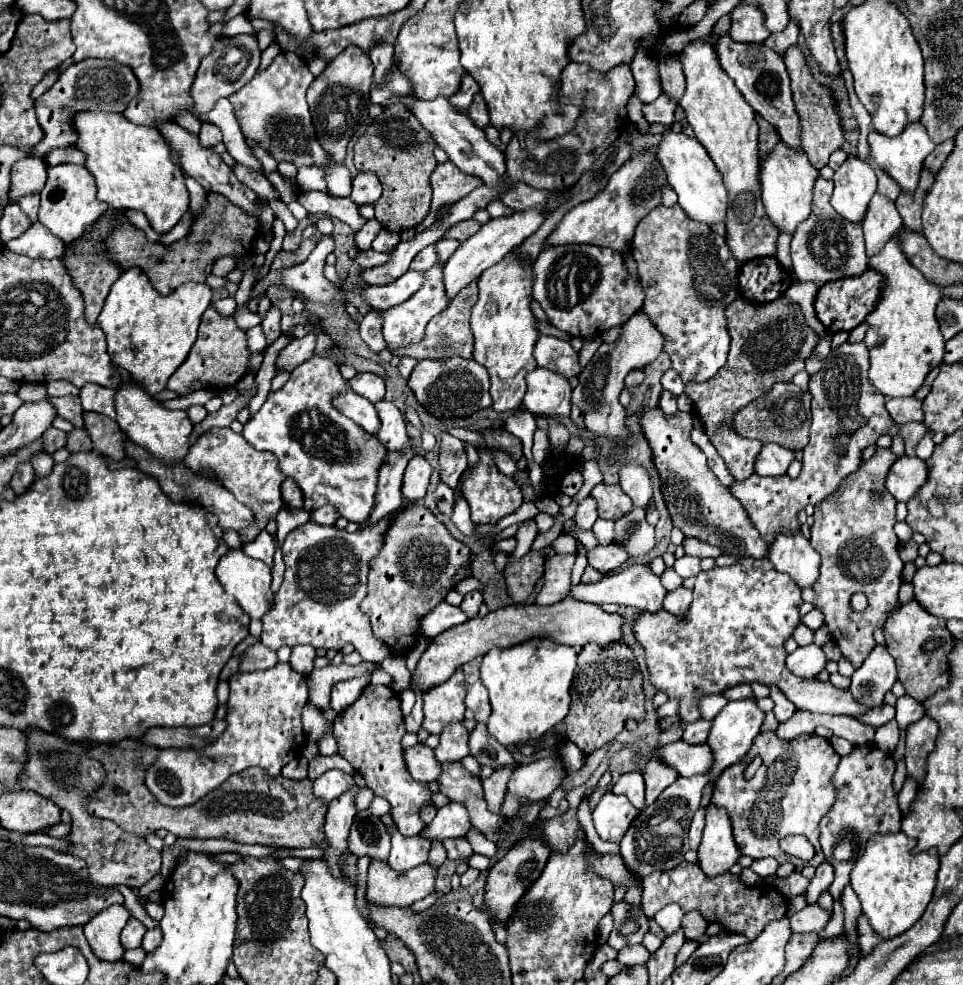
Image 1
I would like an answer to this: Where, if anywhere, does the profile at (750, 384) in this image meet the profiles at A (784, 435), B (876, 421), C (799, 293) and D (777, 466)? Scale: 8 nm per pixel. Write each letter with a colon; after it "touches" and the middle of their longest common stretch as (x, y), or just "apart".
A: touches (745, 406)
B: touches (745, 479)
C: touches (802, 313)
D: touches (756, 458)

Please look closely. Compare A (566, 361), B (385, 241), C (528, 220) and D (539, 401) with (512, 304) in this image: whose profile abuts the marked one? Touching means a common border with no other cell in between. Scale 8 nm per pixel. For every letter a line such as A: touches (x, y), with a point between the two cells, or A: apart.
A: touches (533, 349)
B: apart
C: touches (498, 262)
D: touches (526, 385)

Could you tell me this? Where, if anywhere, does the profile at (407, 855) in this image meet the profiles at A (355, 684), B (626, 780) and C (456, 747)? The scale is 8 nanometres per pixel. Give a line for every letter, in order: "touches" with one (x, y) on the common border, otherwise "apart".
A: apart
B: apart
C: apart

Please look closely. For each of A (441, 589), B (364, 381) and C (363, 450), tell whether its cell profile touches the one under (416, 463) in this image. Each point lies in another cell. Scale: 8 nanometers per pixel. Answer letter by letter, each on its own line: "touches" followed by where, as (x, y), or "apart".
A: touches (413, 500)
B: apart
C: apart

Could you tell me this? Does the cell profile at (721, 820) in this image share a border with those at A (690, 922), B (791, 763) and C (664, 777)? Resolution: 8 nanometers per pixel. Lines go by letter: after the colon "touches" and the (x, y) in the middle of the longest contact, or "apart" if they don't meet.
A: apart
B: touches (730, 823)
C: apart

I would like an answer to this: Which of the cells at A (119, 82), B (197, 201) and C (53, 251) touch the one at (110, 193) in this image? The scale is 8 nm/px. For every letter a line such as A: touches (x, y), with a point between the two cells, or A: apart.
A: touches (87, 111)
B: touches (187, 189)
C: apart

